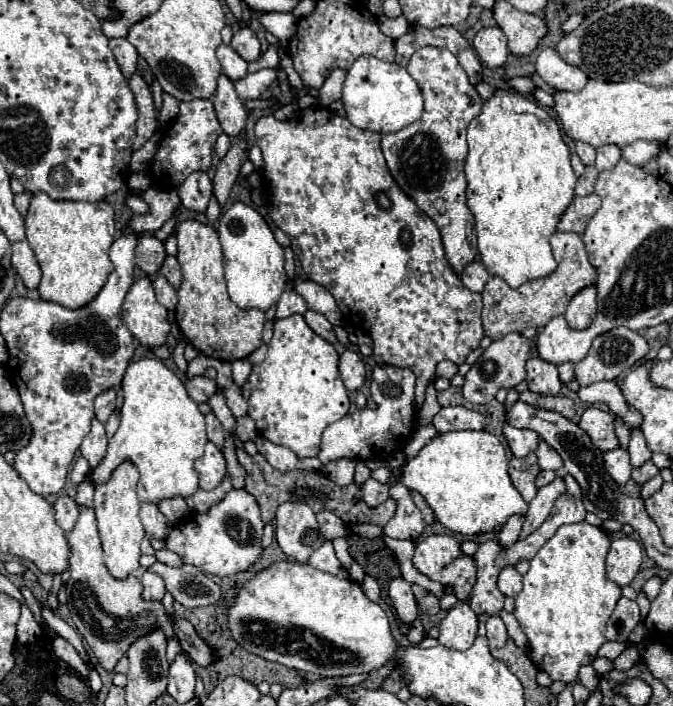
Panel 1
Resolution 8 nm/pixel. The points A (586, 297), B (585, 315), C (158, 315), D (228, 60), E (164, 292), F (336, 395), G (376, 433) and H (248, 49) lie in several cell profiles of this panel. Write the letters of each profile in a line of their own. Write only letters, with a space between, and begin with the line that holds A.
A B
C
D
E
F
G
H

